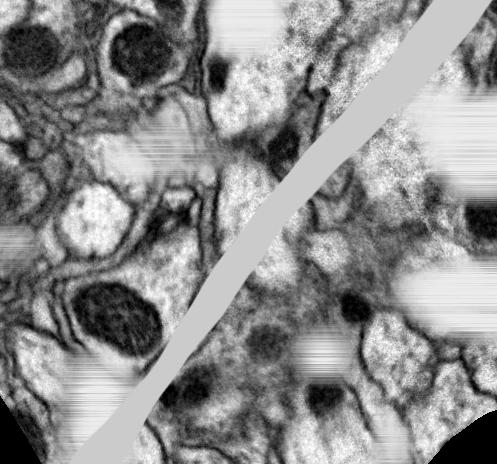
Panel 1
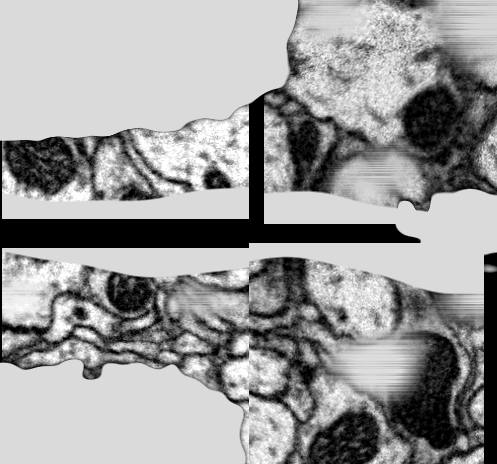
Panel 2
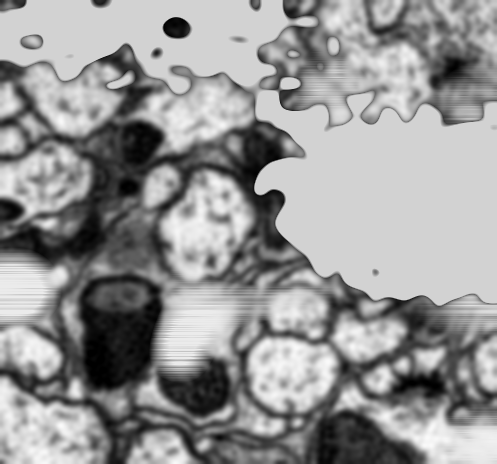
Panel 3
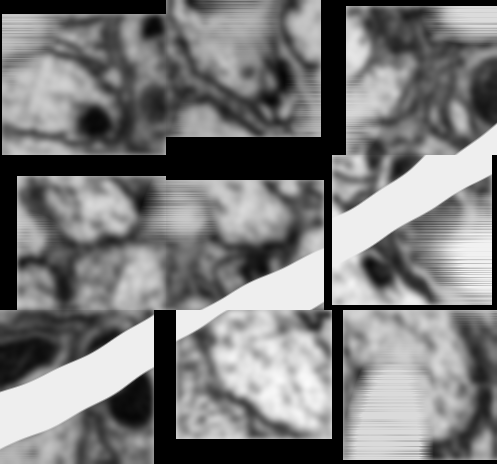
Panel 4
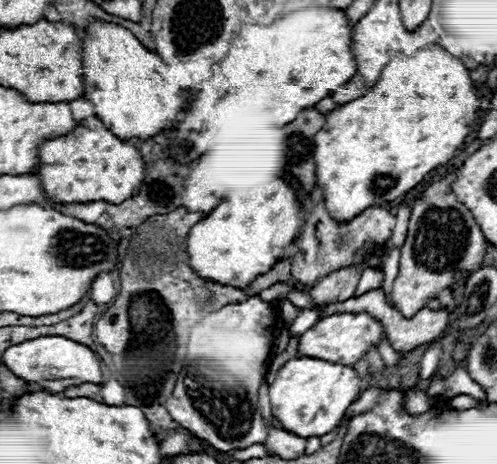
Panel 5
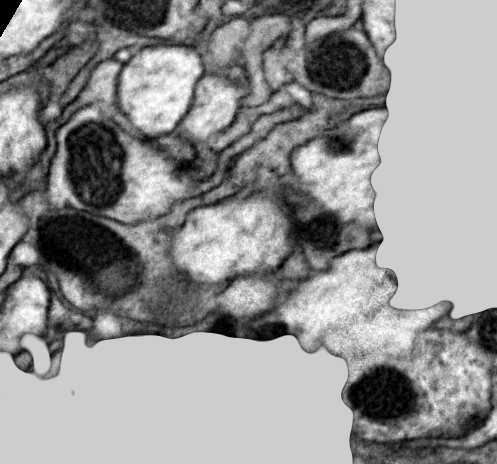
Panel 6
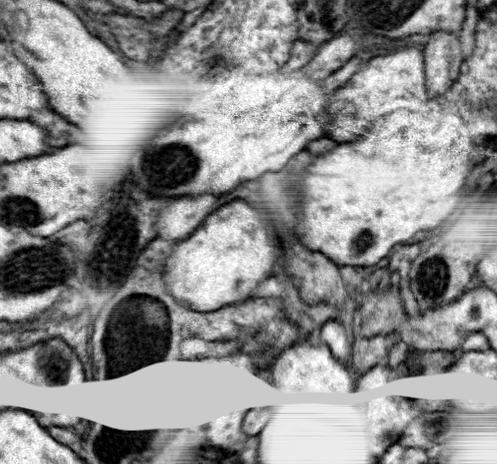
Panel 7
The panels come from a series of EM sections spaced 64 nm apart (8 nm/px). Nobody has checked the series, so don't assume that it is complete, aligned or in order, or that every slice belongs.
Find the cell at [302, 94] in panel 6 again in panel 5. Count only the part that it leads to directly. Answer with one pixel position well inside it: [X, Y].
[391, 261]

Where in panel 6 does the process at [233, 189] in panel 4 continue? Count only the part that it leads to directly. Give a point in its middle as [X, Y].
[216, 242]

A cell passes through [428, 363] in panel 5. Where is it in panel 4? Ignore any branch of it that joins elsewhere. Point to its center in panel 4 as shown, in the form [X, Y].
[434, 115]

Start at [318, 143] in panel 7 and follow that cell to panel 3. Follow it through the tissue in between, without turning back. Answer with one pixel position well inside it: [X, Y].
[290, 101]

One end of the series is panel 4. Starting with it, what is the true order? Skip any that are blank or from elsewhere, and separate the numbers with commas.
4, 1, 5, 6, 3, 2, 7

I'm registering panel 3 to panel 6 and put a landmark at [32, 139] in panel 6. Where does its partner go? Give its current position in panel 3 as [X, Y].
[175, 444]

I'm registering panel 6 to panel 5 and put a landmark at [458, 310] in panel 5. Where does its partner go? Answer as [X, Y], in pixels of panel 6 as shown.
[293, 10]

